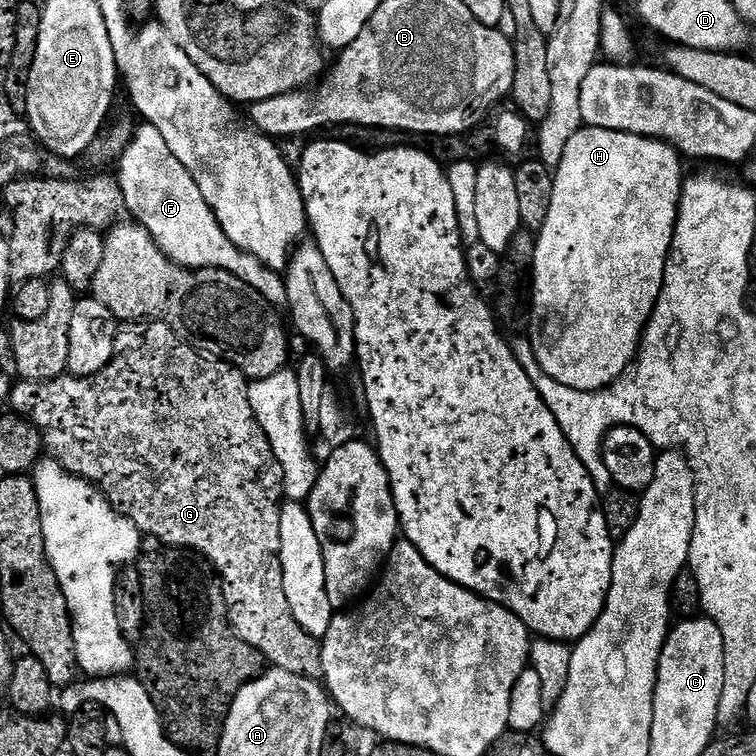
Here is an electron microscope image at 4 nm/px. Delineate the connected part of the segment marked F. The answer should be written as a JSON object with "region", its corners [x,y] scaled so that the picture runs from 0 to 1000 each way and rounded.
{"region":[[[206,165],[188,167],[157,208],[156,237],[171,274],[180,283],[179,290],[206,316],[206,324],[229,344],[255,356],[291,354],[295,360],[308,360],[336,378],[358,402],[380,403],[381,378],[372,361],[351,354],[340,339],[323,333],[298,310],[262,241],[225,198],[220,183]]]}

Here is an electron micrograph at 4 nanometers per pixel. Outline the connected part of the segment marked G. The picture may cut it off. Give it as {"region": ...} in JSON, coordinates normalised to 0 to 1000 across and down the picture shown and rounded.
{"region":[[[196,426],[187,439],[163,440],[156,455],[156,468],[132,492],[123,497],[99,497],[83,495],[70,503],[33,503],[17,507],[13,525],[13,540],[22,550],[33,552],[53,567],[60,589],[70,593],[73,607],[78,608],[91,624],[123,636],[138,635],[139,647],[148,646],[147,655],[160,668],[176,667],[187,672],[198,687],[206,692],[205,708],[217,718],[234,725],[247,725],[266,735],[272,737],[282,751],[286,753],[292,769],[299,774],[299,798],[306,829],[317,845],[324,847],[331,854],[341,858],[364,882],[376,884],[381,889],[396,889],[399,894],[414,897],[427,896],[429,881],[423,864],[425,848],[411,841],[392,820],[386,811],[384,796],[378,794],[376,779],[376,754],[370,742],[370,724],[373,722],[373,657],[376,648],[376,618],[368,611],[354,577],[347,569],[331,532],[328,520],[331,504],[316,487],[302,480],[295,474],[284,470],[269,471],[258,454],[250,452],[231,434],[221,426]]]}

